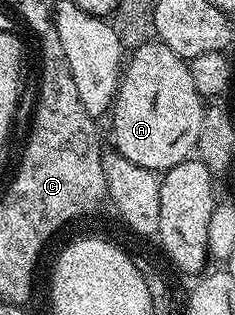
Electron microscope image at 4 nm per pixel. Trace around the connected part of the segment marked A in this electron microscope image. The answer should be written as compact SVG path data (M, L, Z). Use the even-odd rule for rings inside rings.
M155 38L133 49L124 64L118 95L114 98L113 147L128 162L162 174L166 169L191 159L197 149L196 133L203 127L204 97L196 90L187 61Z

